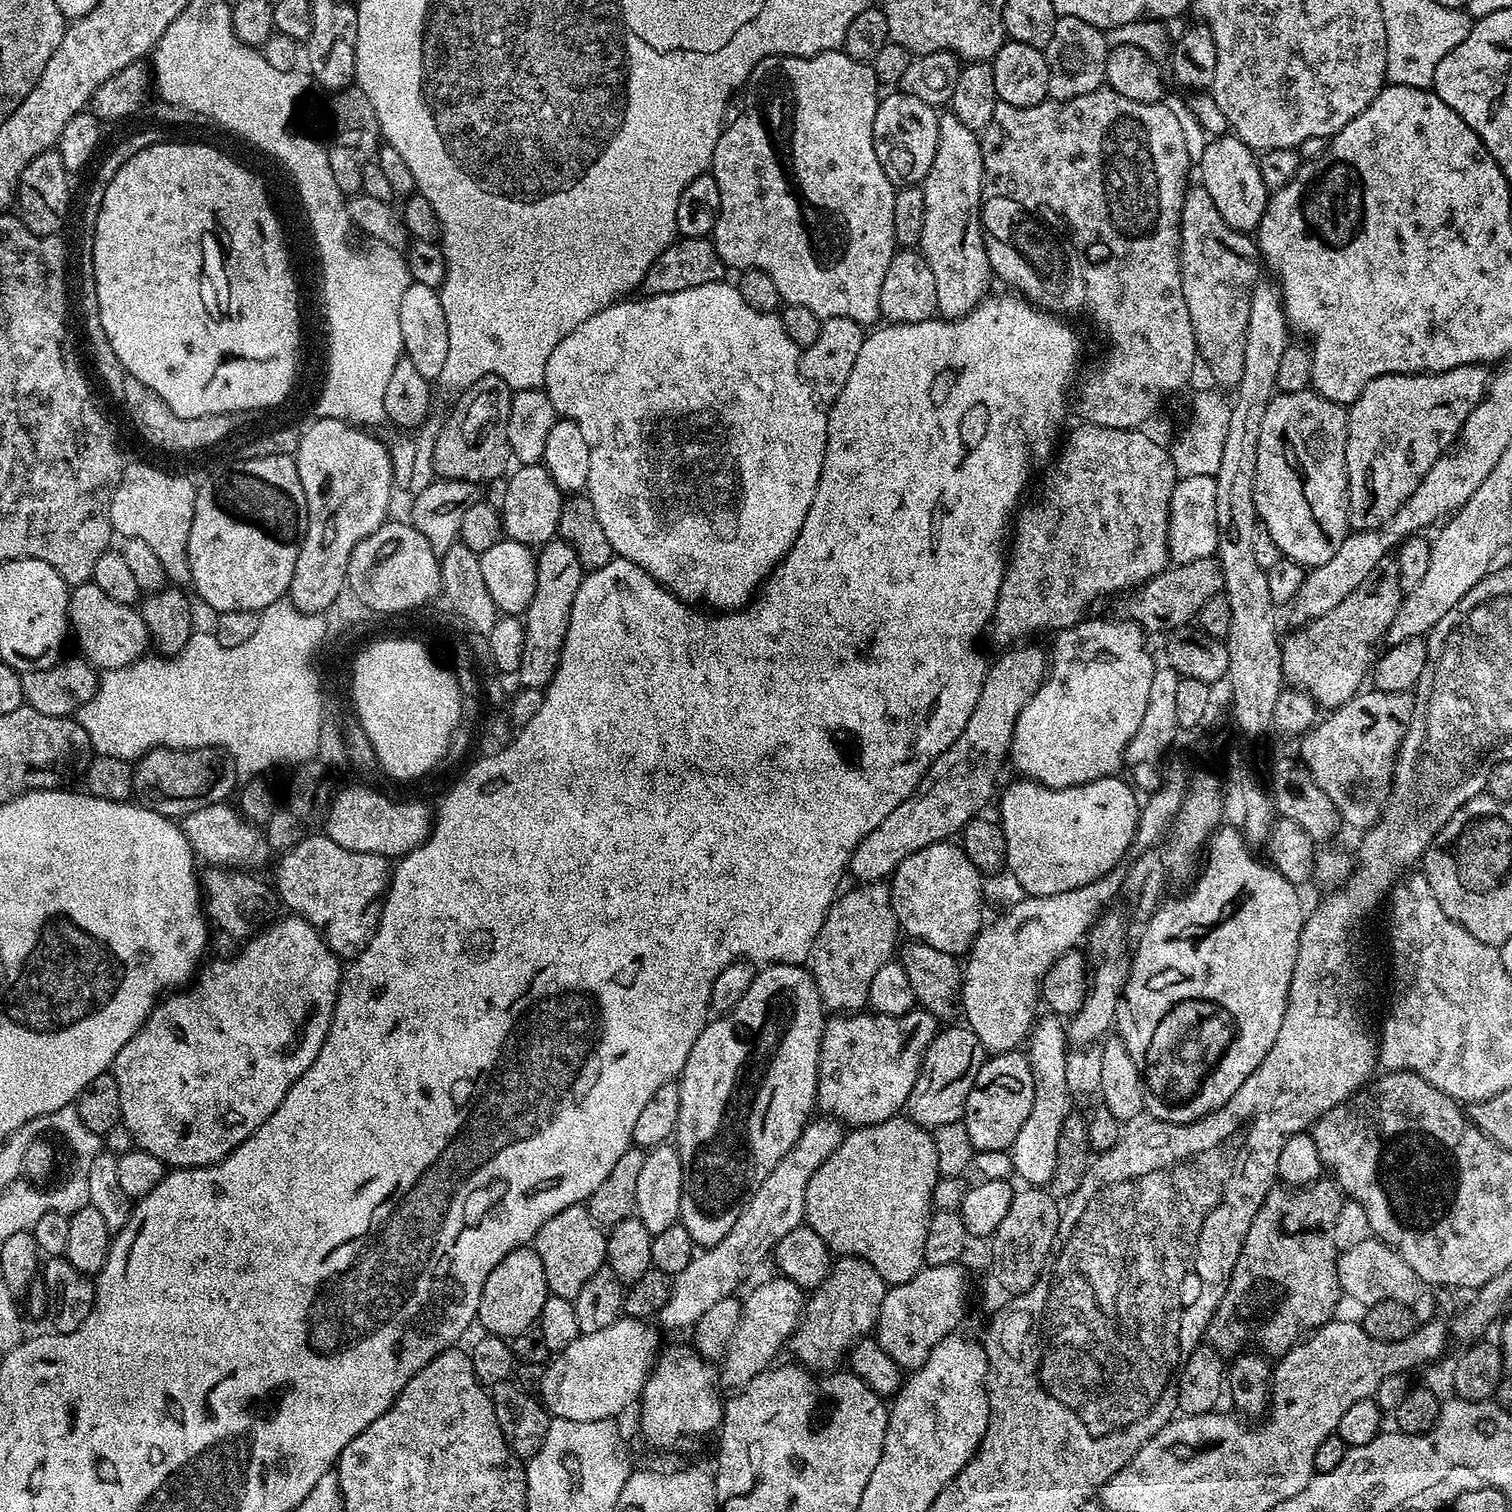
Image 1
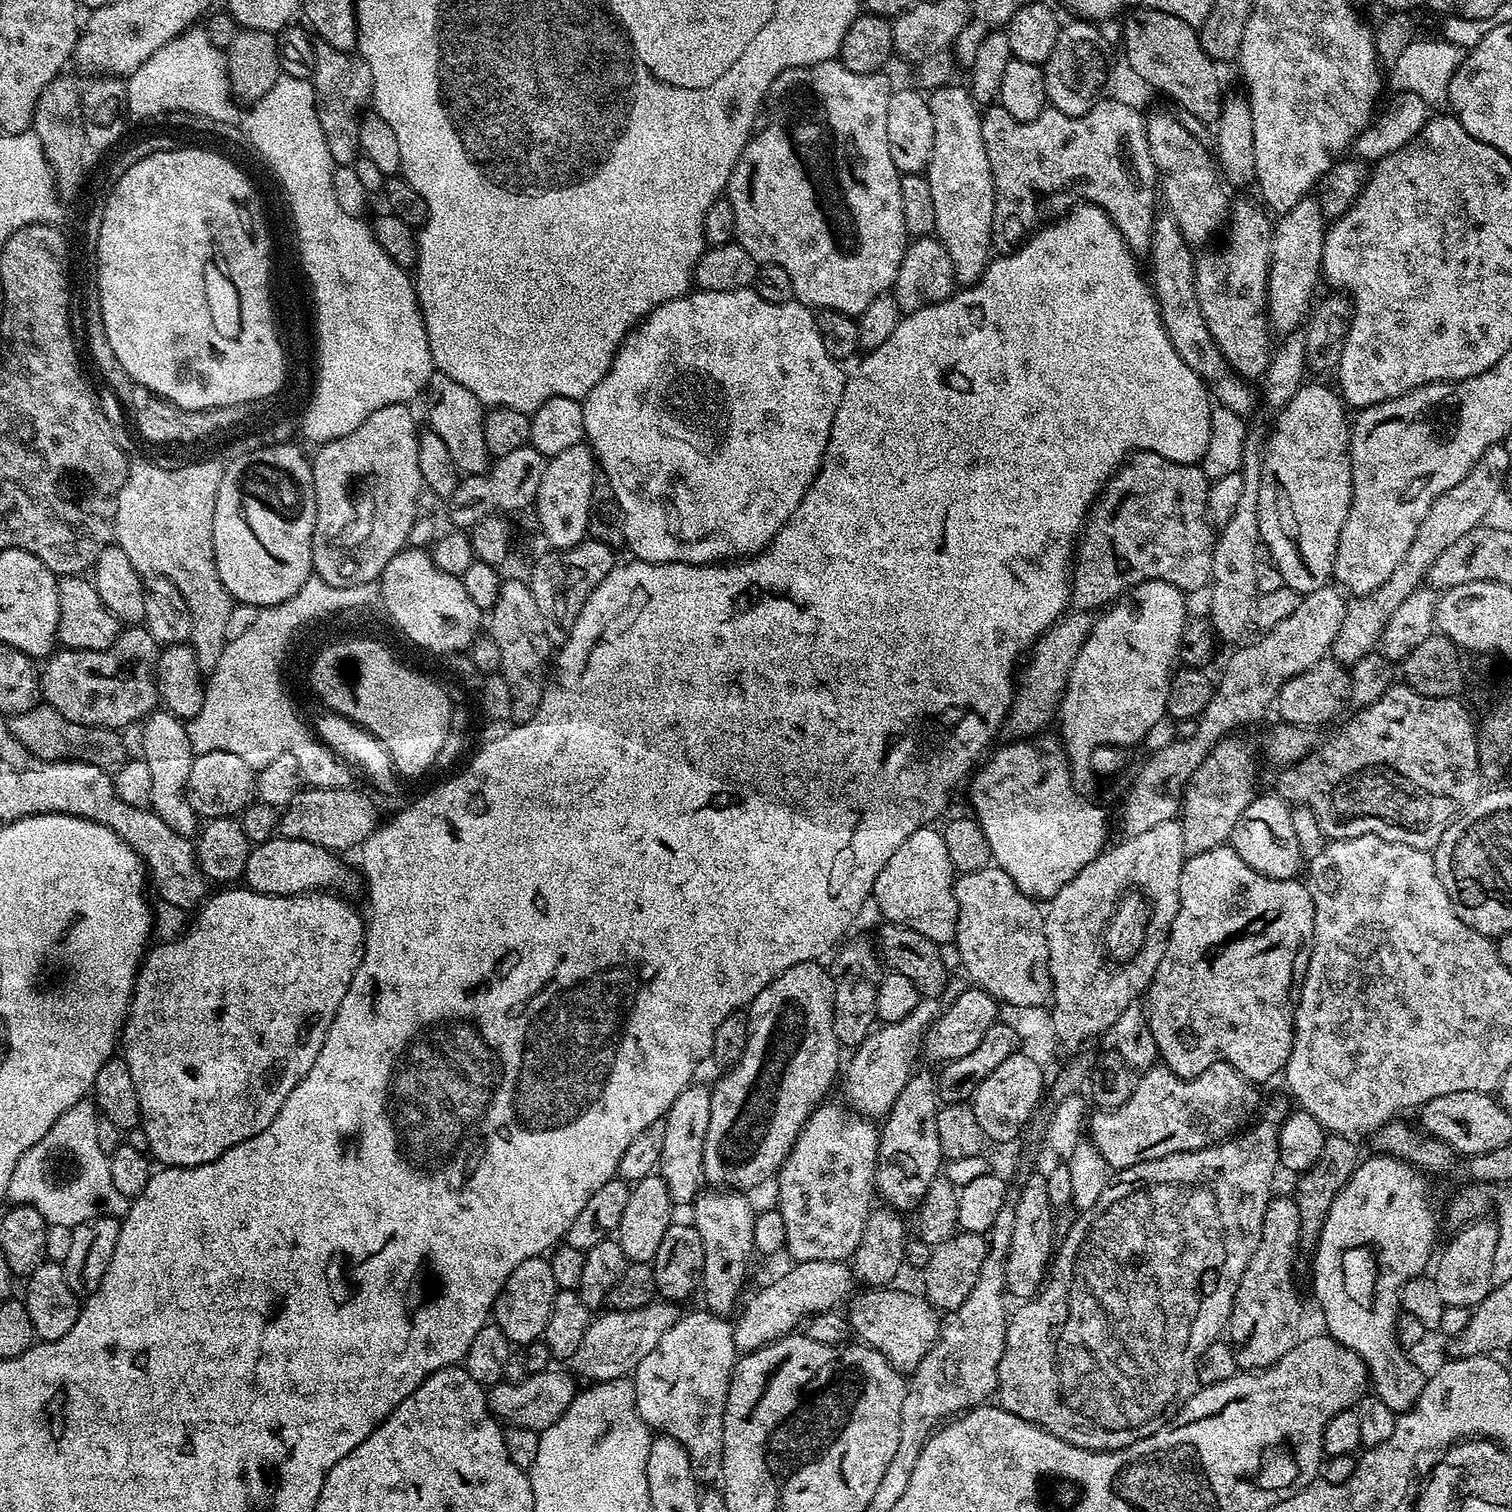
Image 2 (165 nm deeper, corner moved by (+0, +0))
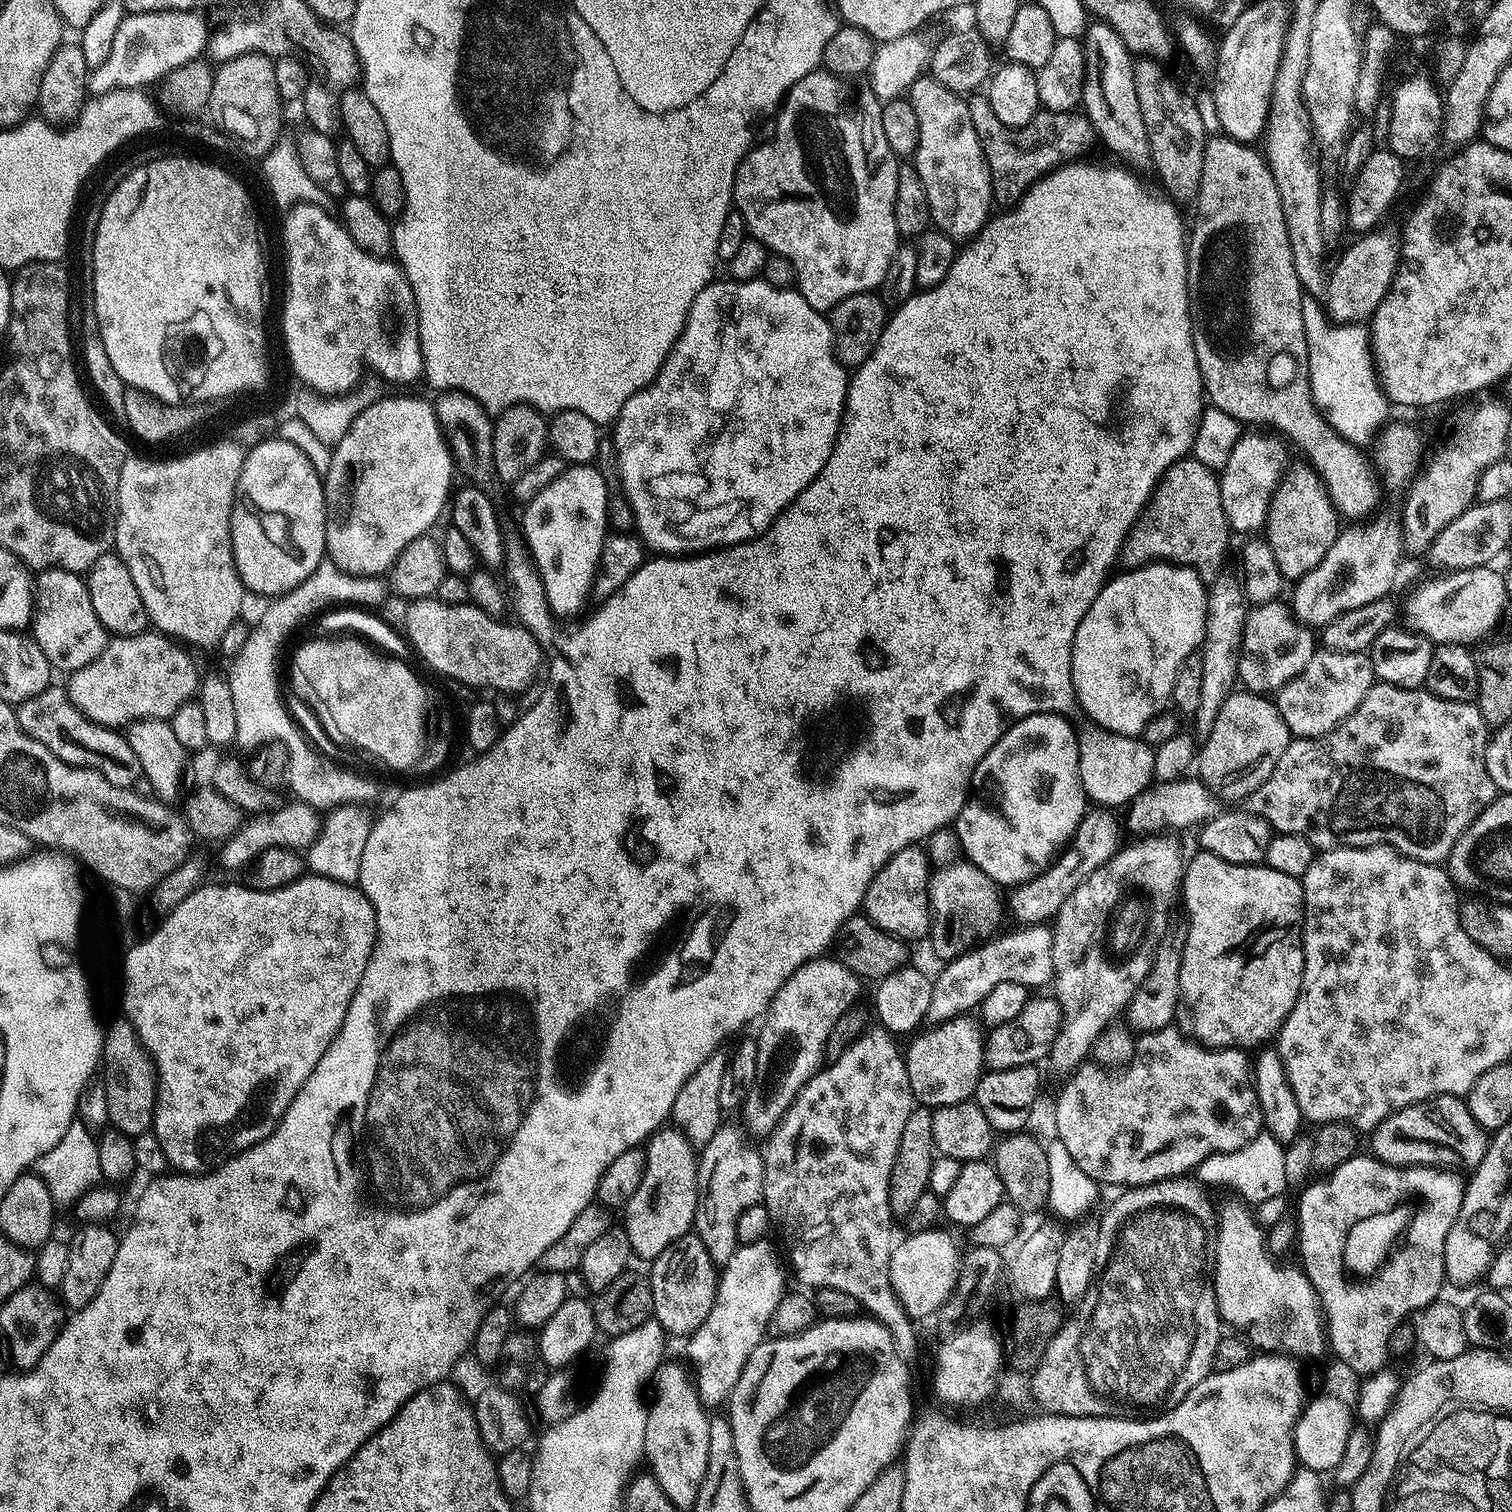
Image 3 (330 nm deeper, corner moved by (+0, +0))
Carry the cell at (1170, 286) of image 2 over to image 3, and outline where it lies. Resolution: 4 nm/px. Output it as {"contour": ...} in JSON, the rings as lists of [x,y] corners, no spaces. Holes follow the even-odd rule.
{"contour":[[[1105,22],[1089,23],[1082,43],[1085,54],[1083,115],[1092,123],[1099,143],[1104,143],[1120,159],[1117,161],[1137,173],[1149,171],[1152,168],[1150,138],[1146,138],[1142,106],[1138,106],[1138,94],[1134,90],[1134,56],[1123,44],[1122,38]]]}

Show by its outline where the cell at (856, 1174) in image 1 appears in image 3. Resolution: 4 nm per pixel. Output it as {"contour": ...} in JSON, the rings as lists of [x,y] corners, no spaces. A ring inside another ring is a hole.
{"contour":[[[967,1015],[955,1016],[944,1024],[929,1027],[929,1032],[921,1031],[915,1037],[917,1040],[908,1050],[906,1048],[904,1065],[910,1074],[910,1090],[921,1105],[935,1110],[947,1104],[962,1104],[975,1097],[976,1087],[986,1068],[985,1037],[981,1025],[975,1019],[968,1019],[972,1018]]]}

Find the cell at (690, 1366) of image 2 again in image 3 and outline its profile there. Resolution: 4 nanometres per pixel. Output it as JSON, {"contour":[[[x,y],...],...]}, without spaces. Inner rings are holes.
{"contour":[[[765,1238],[737,1247],[730,1262],[723,1265],[719,1273],[714,1306],[710,1306],[706,1322],[702,1322],[702,1326],[687,1337],[687,1363],[694,1373],[696,1395],[700,1397],[701,1405],[709,1409],[719,1404],[721,1407],[731,1396],[750,1354],[754,1354],[756,1347],[769,1335],[772,1315],[774,1310],[778,1310],[778,1302],[786,1291],[786,1264],[782,1256],[780,1261],[770,1241]]]}

